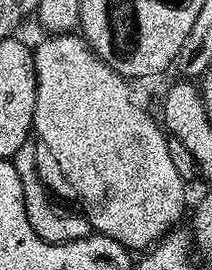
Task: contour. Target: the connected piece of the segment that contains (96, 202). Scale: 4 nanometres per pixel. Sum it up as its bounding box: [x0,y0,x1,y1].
[33,34,187,250]

